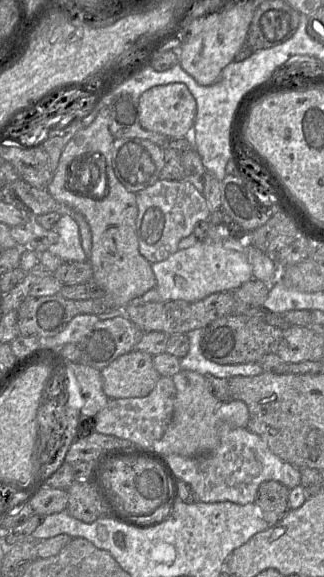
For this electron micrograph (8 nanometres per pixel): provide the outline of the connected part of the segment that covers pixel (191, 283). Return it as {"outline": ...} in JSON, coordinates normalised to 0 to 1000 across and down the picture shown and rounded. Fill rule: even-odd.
{"outline":[[[645,414],[549,432],[509,451],[469,456],[466,463],[481,482],[478,522],[605,523],[670,506],[722,506],[781,482],[781,466],[756,438],[694,430],[685,418]]]}

